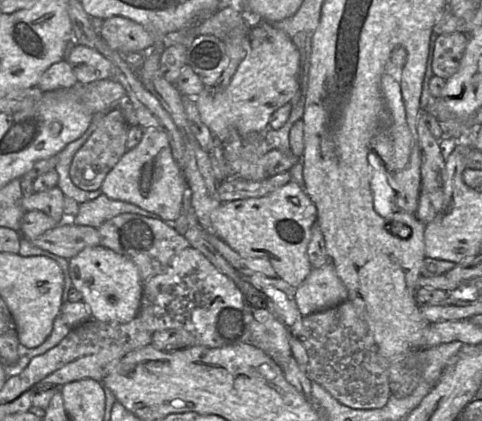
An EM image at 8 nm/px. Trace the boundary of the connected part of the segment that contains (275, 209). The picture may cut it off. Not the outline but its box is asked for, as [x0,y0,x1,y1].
[211,181,316,288]

